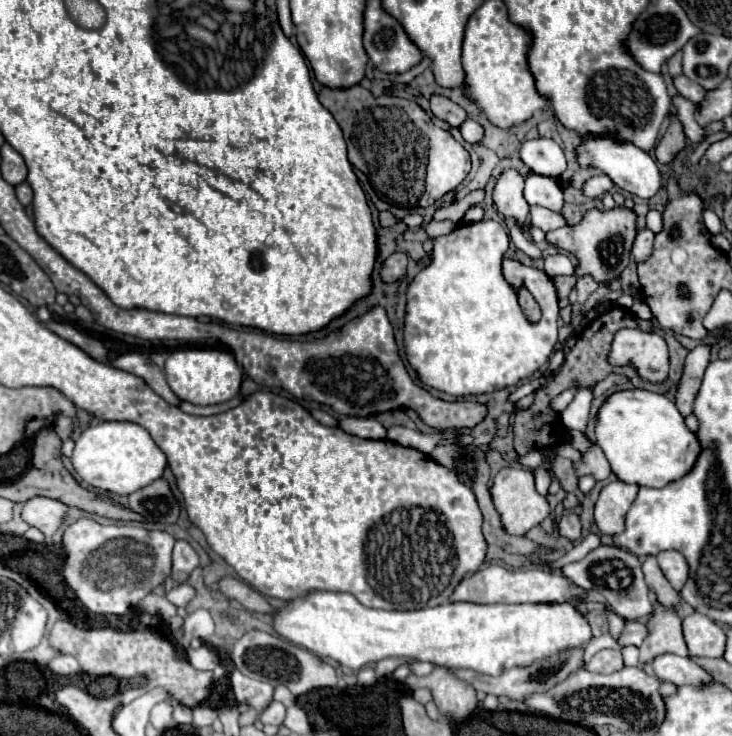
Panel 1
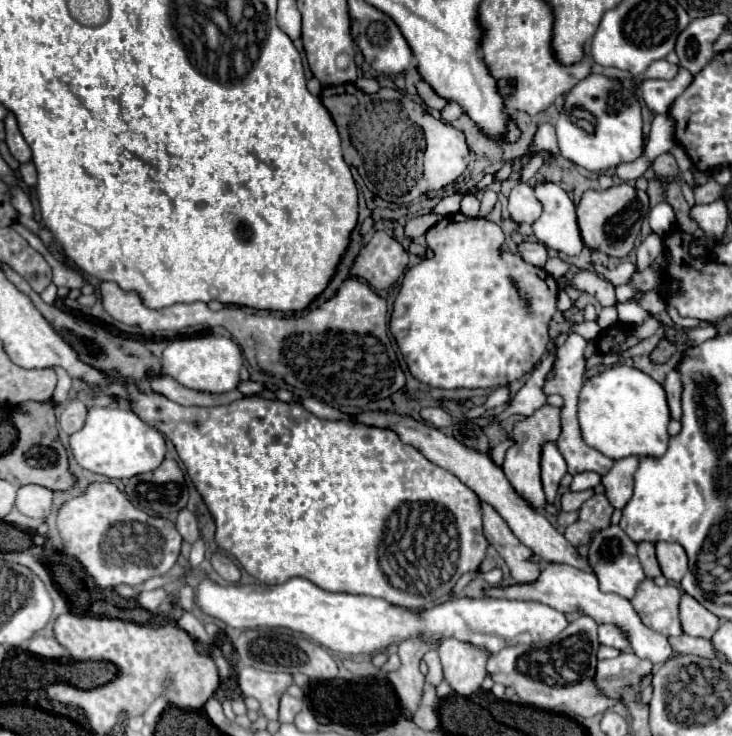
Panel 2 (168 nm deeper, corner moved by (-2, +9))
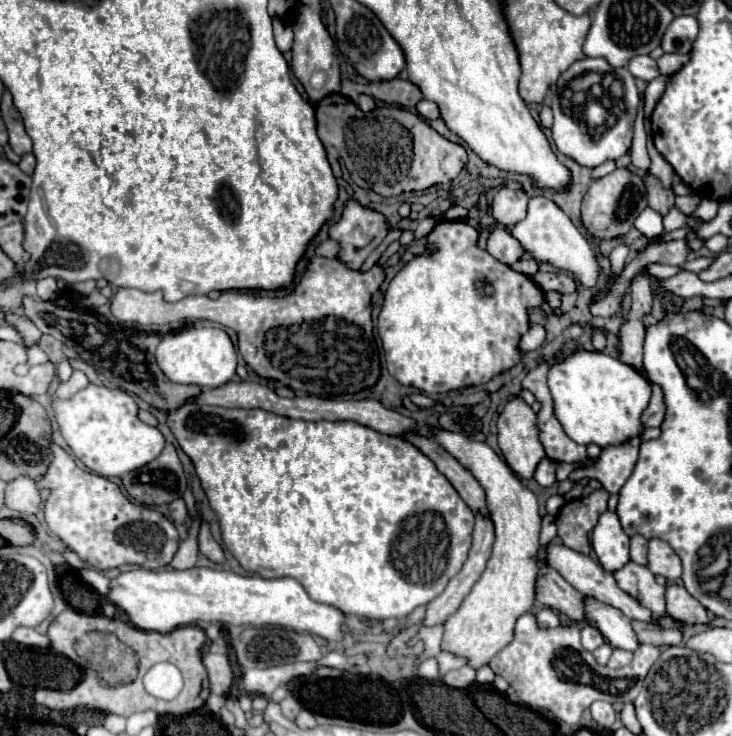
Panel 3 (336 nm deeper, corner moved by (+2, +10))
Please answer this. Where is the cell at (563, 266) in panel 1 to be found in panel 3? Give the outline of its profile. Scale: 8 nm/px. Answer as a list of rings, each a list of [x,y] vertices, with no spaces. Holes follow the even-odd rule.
[[[493,228],[487,238],[487,252],[503,264],[513,264],[523,256],[525,250],[521,248],[521,244],[517,244],[517,240],[513,240],[507,230]]]

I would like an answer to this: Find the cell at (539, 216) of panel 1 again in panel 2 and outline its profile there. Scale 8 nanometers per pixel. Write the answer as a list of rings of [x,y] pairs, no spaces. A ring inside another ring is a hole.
[[[517,183],[509,193],[509,213],[517,223],[533,223],[543,213],[543,205],[533,195],[531,185]]]

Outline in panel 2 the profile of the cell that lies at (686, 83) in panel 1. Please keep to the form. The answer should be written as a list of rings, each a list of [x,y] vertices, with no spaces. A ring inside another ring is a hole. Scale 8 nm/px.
[[[665,59],[655,61],[653,65],[649,65],[649,69],[645,71],[645,77],[653,77],[653,79],[673,79],[679,73],[679,65],[673,65]]]

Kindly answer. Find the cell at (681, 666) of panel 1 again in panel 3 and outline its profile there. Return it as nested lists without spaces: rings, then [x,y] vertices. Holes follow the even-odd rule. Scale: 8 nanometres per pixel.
[[[585,598],[585,608],[589,608],[589,624],[597,626],[601,634],[613,648],[623,648],[633,652],[639,646],[637,638],[633,636],[633,628],[629,628],[629,618],[617,608],[609,608],[593,598]]]

